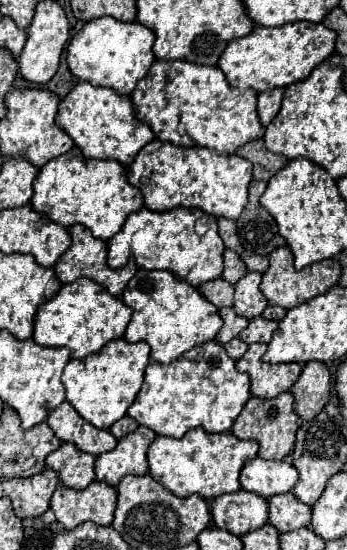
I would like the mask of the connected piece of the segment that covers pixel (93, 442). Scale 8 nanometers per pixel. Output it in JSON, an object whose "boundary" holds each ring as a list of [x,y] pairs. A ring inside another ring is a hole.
{"boundary":[[[69,402],[57,406],[49,414],[47,424],[59,436],[59,440],[73,442],[79,450],[95,456],[109,452],[117,446],[117,438],[109,430],[99,430],[87,420],[83,420]]]}

